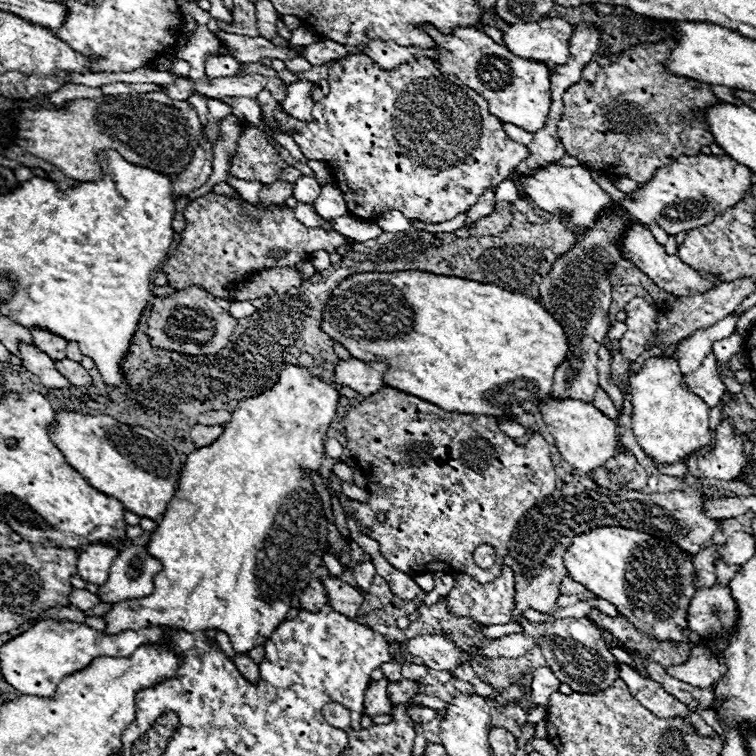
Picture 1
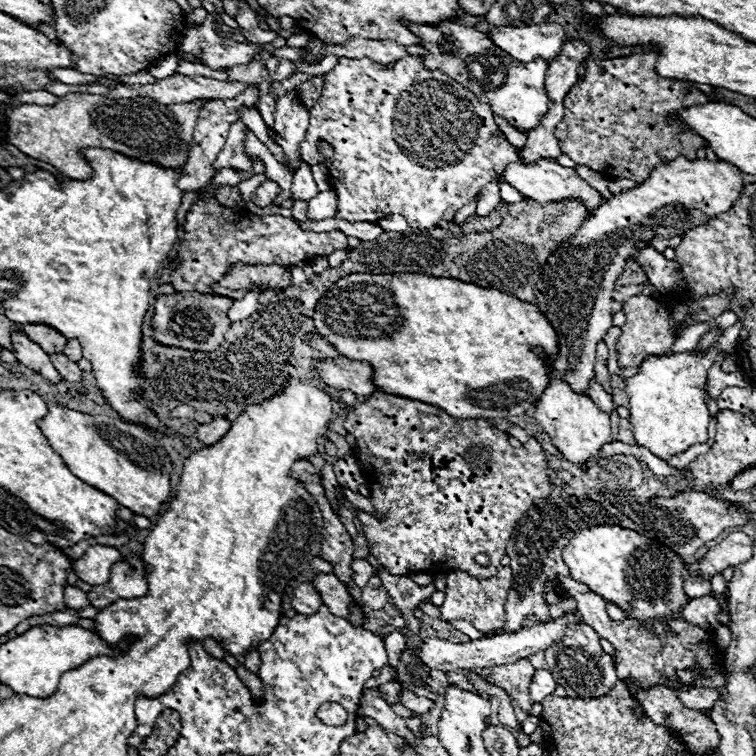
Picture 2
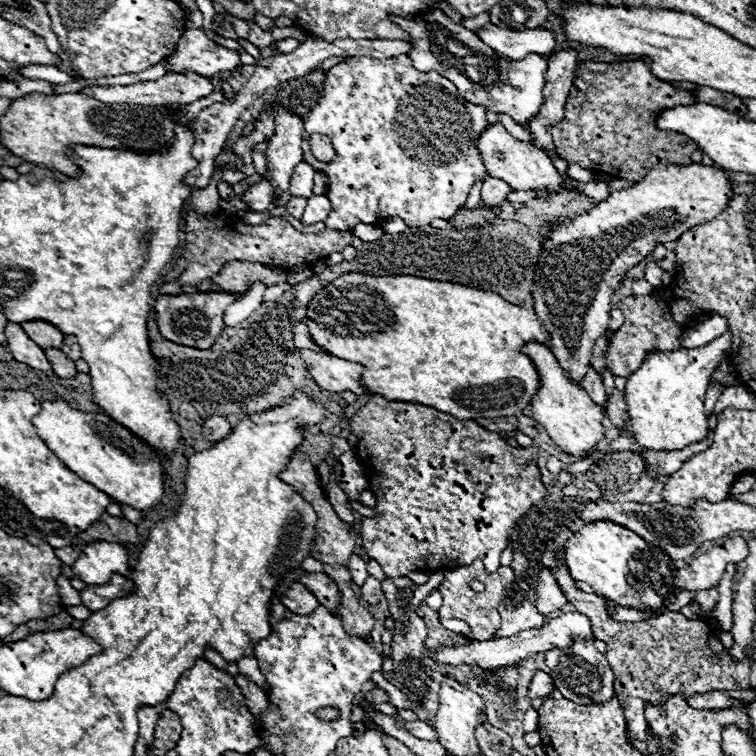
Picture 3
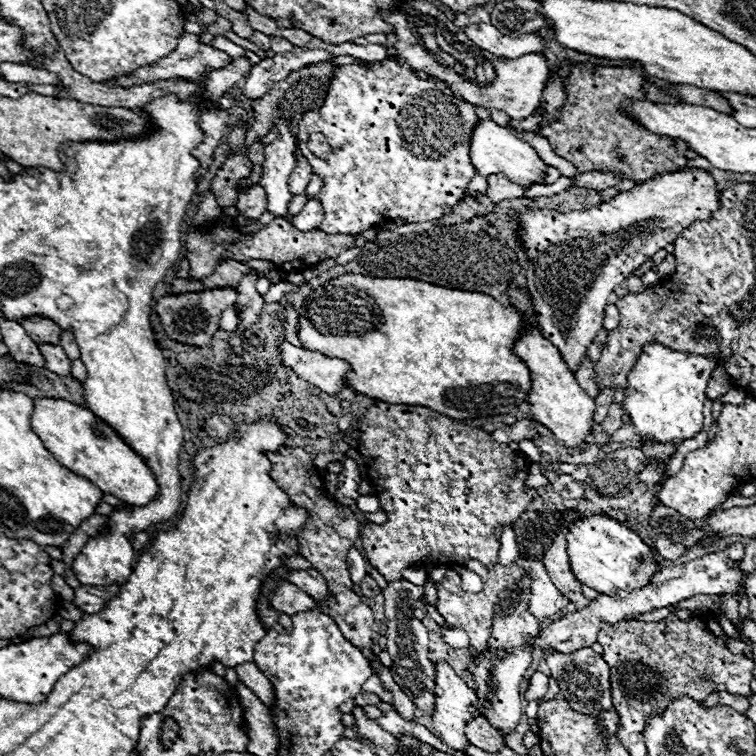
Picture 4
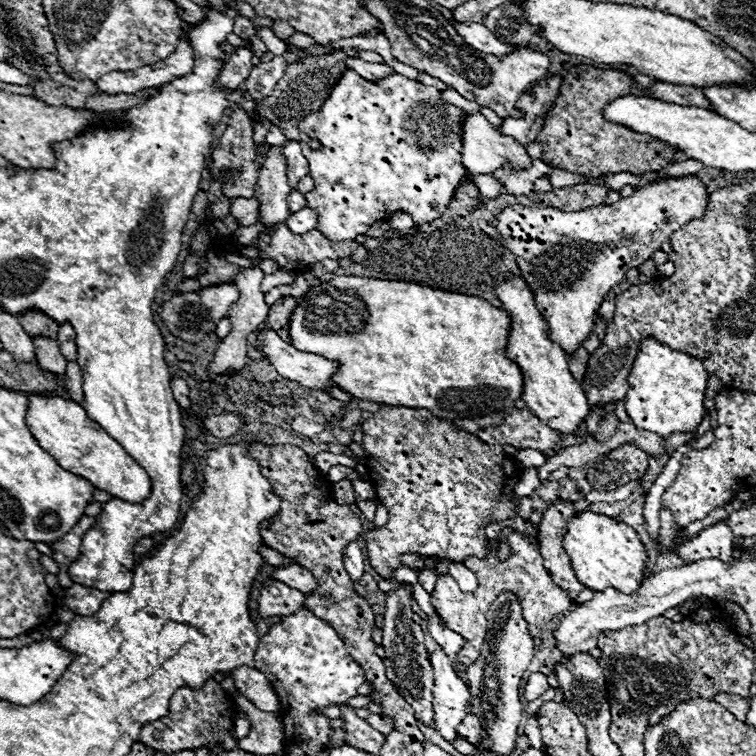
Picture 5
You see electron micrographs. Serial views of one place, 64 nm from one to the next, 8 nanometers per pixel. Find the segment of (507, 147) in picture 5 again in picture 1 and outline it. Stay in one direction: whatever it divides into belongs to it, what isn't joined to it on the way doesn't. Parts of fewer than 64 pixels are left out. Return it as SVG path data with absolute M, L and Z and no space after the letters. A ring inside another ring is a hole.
M548 164L538 168L536 172L524 176L522 180L516 182L516 186L530 196L532 202L536 202L536 206L540 206L542 210L550 210L552 214L560 216L560 214L568 214L572 218L572 224L578 230L586 230L596 216L606 210L612 208L616 202L592 180L590 170L584 166L574 166L574 168L566 168L560 164Z

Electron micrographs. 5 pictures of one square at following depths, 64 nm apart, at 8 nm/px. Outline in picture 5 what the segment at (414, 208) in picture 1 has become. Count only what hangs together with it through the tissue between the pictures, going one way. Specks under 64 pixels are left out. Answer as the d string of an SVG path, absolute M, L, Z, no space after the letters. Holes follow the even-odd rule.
M346 70L344 76L340 78L340 82L334 86L332 94L328 96L328 100L324 102L324 106L306 116L302 122L300 122L300 146L302 146L302 152L308 160L308 176L314 180L314 190L310 194L304 194L306 198L306 206L308 208L314 208L316 214L318 214L318 224L316 228L328 238L328 240L334 240L334 242L342 242L342 240L354 240L358 234L366 234L366 230L376 222L376 220L388 220L390 214L394 212L406 212L414 218L416 224L420 222L430 222L430 220L436 220L442 210L446 210L458 182L462 180L464 174L468 174L468 170L462 166L462 156L460 156L460 150L462 150L462 142L460 142L460 124L462 124L462 116L464 116L464 110L448 104L446 100L440 98L440 90L432 88L432 86L424 86L424 84L418 84L418 82L412 82L400 74L394 74L394 76L388 76L384 80L378 80L378 82L370 82L370 80L364 80L362 76L358 76L354 70ZM316 138L322 148L320 150L312 150L310 148L310 140Z

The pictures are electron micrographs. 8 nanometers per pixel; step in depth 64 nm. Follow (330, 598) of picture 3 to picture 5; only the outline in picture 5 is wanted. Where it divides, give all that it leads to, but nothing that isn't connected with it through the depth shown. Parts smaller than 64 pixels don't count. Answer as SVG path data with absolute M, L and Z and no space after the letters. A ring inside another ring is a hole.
M284 564L284 566L274 568L272 578L278 582L284 582L286 586L296 588L304 594L308 594L308 590L316 588L316 580L312 578L312 574L308 574L308 570L304 570L298 564Z

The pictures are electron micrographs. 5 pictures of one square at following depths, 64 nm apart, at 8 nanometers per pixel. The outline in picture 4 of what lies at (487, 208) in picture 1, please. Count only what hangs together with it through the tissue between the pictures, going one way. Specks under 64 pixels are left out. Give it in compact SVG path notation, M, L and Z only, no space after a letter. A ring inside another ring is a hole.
M492 174L488 176L488 192L486 196L492 202L502 202L508 198L520 198L524 196L524 192L528 190L528 186L520 186L512 180L508 180L504 174Z

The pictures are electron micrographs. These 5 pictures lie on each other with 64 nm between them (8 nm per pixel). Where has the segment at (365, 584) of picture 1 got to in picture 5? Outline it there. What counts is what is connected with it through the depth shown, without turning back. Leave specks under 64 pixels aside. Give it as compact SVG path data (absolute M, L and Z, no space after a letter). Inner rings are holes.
M350 542L344 548L344 568L354 582L360 580L360 576L364 572L364 554L362 554L362 548L358 542Z

